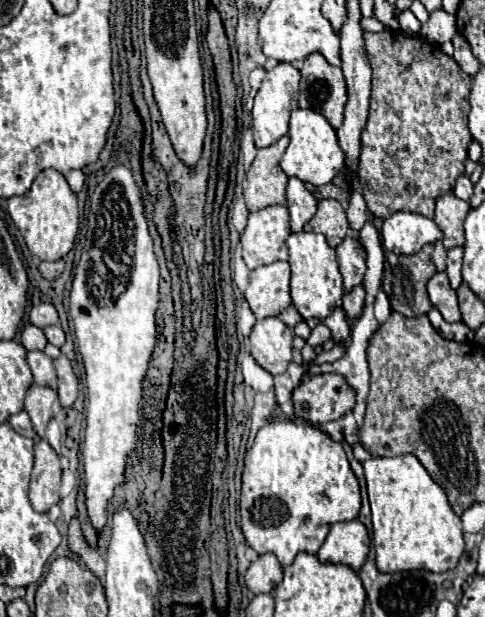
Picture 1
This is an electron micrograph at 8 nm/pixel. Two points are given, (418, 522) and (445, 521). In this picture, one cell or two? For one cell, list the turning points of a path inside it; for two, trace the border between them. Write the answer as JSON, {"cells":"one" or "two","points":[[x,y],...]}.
{"cells":"one","points":[[428,519]]}

